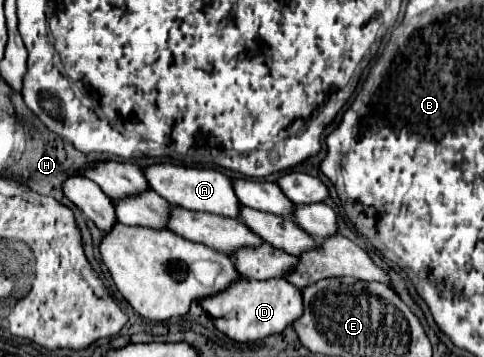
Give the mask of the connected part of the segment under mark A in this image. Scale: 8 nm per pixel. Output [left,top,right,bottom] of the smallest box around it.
[145,163,241,219]

